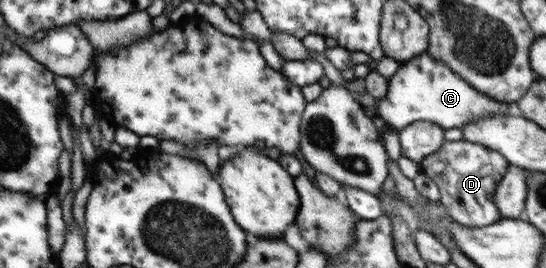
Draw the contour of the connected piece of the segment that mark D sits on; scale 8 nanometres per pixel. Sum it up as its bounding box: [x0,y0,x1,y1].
[420,140,509,227]

